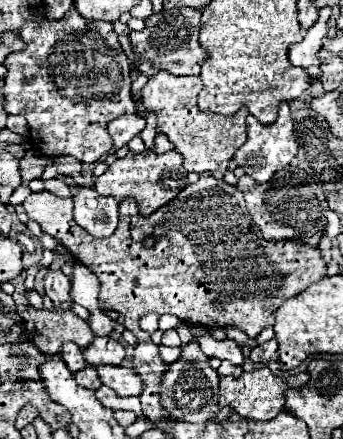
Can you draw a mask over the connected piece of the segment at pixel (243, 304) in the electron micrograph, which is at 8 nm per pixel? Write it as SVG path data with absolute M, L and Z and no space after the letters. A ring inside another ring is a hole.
M50 191L30 193L28 199L22 203L26 215L42 227L44 233L52 235L54 239L64 245L78 263L88 265L100 279L100 301L126 317L126 329L130 329L138 343L134 345L134 373L140 375L144 383L144 391L140 395L142 411L148 419L160 421L168 419L168 413L160 407L160 381L162 373L158 371L158 361L150 361L146 345L146 331L140 329L138 321L146 313L172 313L184 323L198 323L210 329L236 325L248 337L256 337L264 327L273 326L274 311L282 305L288 295L298 295L310 283L322 279L326 275L326 263L318 247L302 243L298 239L284 239L284 241L266 241L264 237L250 235L250 247L246 247L246 259L238 263L238 267L218 267L218 263L202 263L198 259L198 251L202 247L194 247L194 239L186 235L186 231L178 231L178 209L154 211L154 215L142 217L136 209L134 199L124 199L120 203L120 223L116 231L106 239L96 239L82 231L82 227L74 221L72 197L58 197ZM146 235L156 237L156 245L152 249L144 247ZM126 253L126 255L122 255ZM220 299L224 303L224 311L212 309L212 301Z

